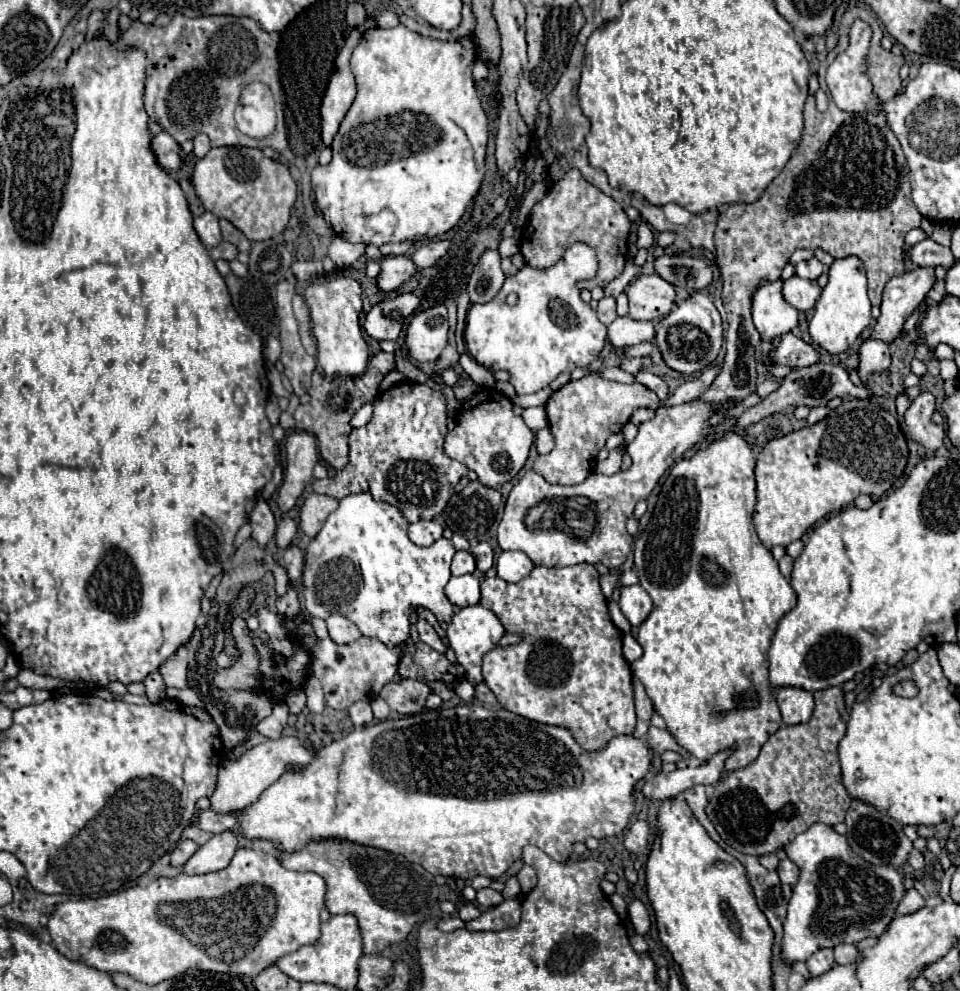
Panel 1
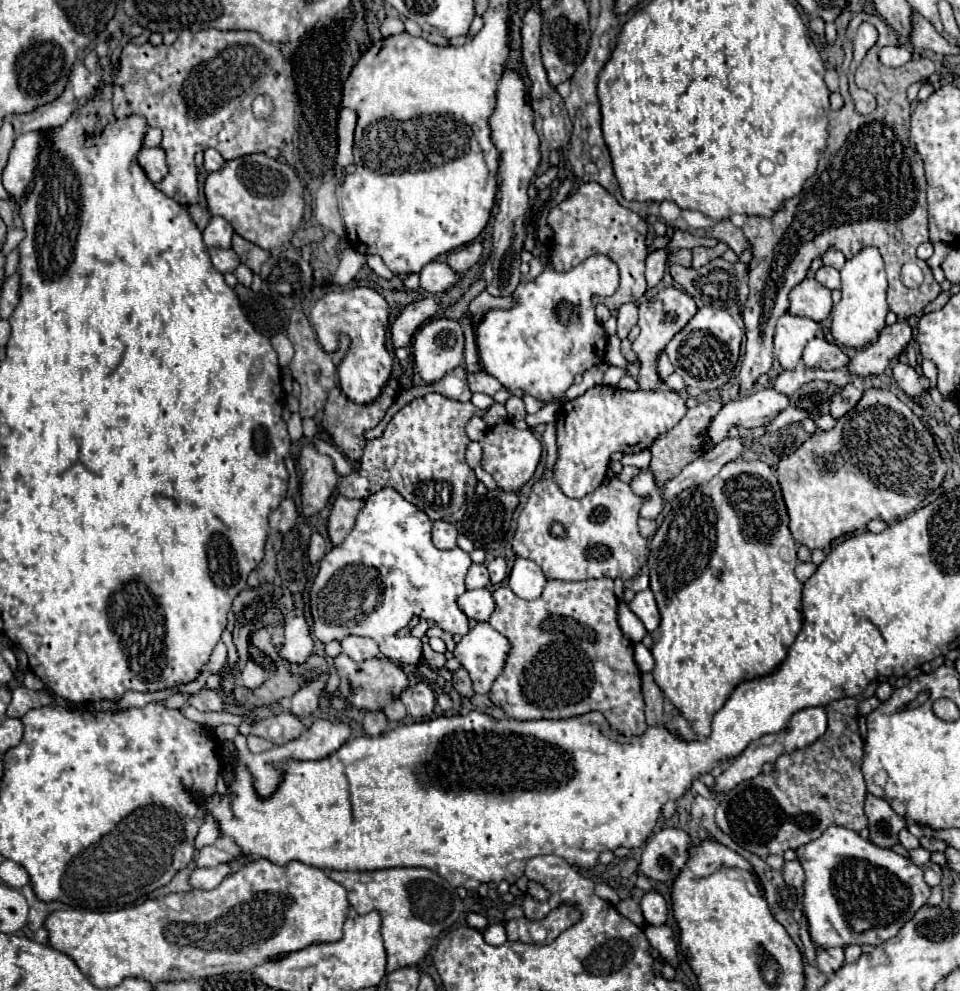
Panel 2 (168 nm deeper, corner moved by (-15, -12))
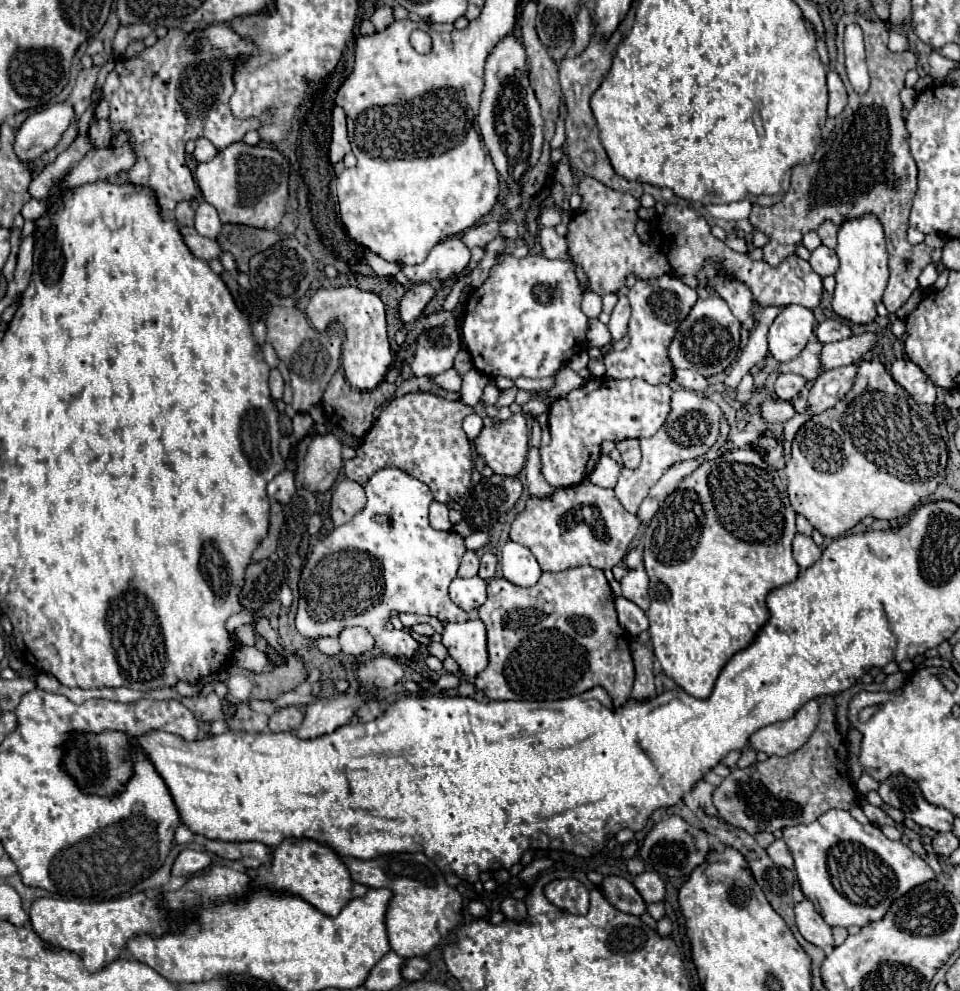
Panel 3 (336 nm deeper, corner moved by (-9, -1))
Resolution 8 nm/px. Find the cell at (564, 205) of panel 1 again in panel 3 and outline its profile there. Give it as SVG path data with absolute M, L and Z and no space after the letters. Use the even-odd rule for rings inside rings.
M584 177L578 185L578 193L582 195L582 205L572 217L568 225L568 247L570 255L580 267L586 271L590 281L590 291L598 295L618 293L624 287L628 273L634 273L636 279L656 279L660 275L674 275L682 279L686 285L698 289L702 295L712 295L714 291L708 285L698 281L698 271L704 261L710 259L718 265L722 275L734 277L748 285L752 291L754 303L760 307L768 305L802 305L806 309L814 309L822 297L822 279L812 271L810 263L800 259L796 253L786 257L780 265L768 265L766 261L752 261L744 253L732 251L724 241L716 239L710 233L710 225L706 219L690 207L682 207L670 203L664 215L658 219L656 231L648 241L640 241L634 231L636 225L636 209L638 201L630 193L614 191L592 177Z

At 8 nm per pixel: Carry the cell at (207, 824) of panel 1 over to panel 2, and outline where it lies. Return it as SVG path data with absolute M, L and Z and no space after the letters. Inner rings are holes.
M208 814L206 816L206 820L204 820L204 824L200 826L200 832L198 832L198 836L196 836L196 848L200 850L202 846L208 846L208 844L214 844L218 838L220 838L222 834L220 834L220 828L218 828L218 822L216 822L216 818L212 816L212 814Z

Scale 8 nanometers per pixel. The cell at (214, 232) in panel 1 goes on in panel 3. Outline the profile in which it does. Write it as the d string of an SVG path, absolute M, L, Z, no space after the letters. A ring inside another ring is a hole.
M202 201L202 203L198 205L196 217L194 217L194 227L196 227L196 231L198 231L202 237L216 239L216 235L218 235L220 229L222 229L222 223L220 223L220 219L218 219L216 209L214 209L210 203Z

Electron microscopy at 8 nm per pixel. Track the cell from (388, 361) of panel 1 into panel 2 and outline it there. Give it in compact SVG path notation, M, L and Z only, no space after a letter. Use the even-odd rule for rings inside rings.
M334 388L332 392L328 392L326 406L324 406L324 420L322 420L322 432L332 440L332 444L352 462L356 464L364 452L364 432L374 428L386 414L386 410L390 408L390 404L394 402L394 392L382 392L378 400L370 402L370 404L356 404L352 400L348 400L340 388Z

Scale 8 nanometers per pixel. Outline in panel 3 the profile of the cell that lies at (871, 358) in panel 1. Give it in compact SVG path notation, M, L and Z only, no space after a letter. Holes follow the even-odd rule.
M896 359L892 363L892 379L918 403L936 403L936 385L926 377L926 373L908 359Z

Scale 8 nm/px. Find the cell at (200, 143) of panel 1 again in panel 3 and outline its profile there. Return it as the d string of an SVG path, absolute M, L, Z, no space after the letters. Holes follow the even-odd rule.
M196 139L196 151L194 151L194 159L198 163L202 161L212 161L214 155L216 155L216 147L208 141L208 139Z

